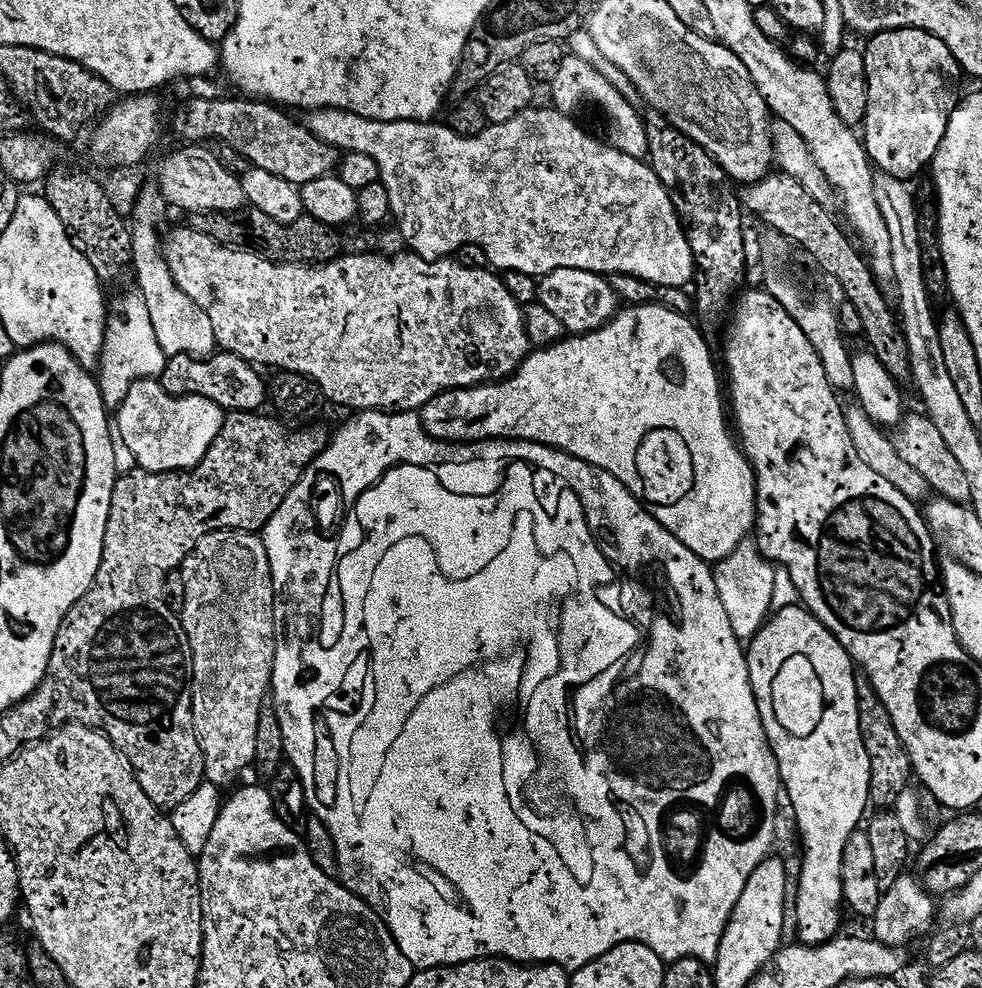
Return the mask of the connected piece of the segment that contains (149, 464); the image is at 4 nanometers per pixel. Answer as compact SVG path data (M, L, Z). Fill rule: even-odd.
M159 379L139 380L130 386L126 402L117 409L116 432L121 445L136 458L141 471L166 473L196 468L217 440L225 409L201 396L171 396Z

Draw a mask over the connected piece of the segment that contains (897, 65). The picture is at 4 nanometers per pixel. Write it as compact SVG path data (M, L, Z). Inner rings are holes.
M899 28L898 30L890 30L889 32L878 32L875 36L867 41L868 49L863 49L865 58L865 74L868 79L868 98L869 104L866 110L864 122L862 125L862 141L865 151L868 152L868 158L881 173L892 175L898 180L905 182L911 181L911 176L916 176L920 171L927 169L932 163L932 159L936 157L938 146L942 146L942 138L946 138L946 126L950 122L952 112L956 109L960 92L960 76L962 77L962 69L959 62L954 58L954 54L950 54L950 50L946 46L946 42L942 42L938 38L934 38L934 34L923 32L917 28Z

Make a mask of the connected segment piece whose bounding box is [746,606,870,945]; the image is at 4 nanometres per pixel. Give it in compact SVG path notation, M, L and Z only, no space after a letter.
M797 606L778 612L747 645L748 673L764 732L772 746L772 753L776 755L776 765L780 767L783 795L792 803L792 812L796 815L796 824L804 839L800 885L794 888L796 932L800 935L798 940L801 945L820 945L835 939L841 931L840 908L845 903L843 851L850 836L865 823L864 811L870 808L870 758L866 754L858 722L858 672L852 657L836 641L831 630L807 608Z

